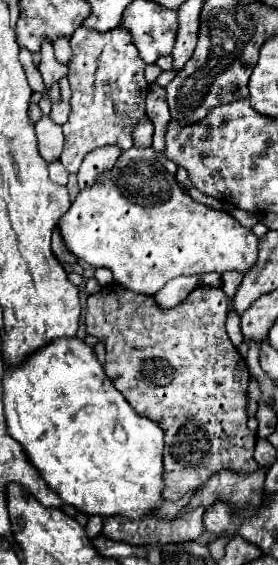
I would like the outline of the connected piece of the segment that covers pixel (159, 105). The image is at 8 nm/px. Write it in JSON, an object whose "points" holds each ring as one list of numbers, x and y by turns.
{"points":[[150,84,150,92,146,96,146,114,154,122,154,135,152,147,157,152,163,152,165,149,164,132,166,124,170,122,170,112,166,104,166,90,158,84]]}

